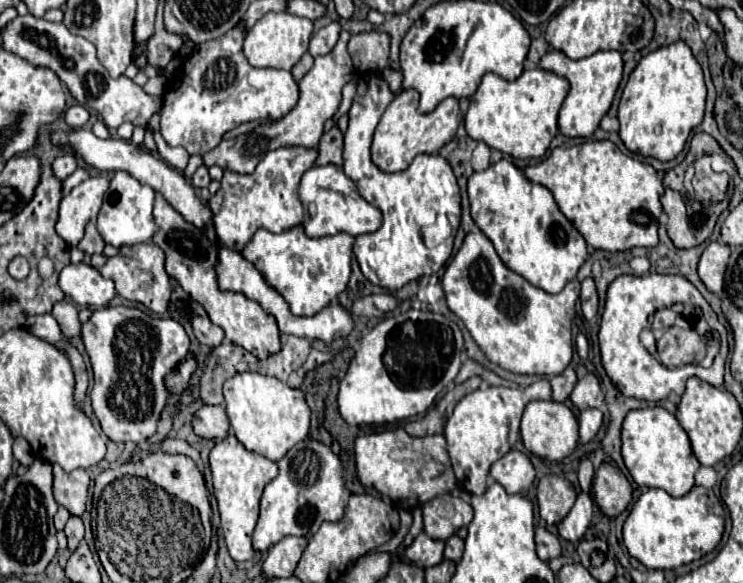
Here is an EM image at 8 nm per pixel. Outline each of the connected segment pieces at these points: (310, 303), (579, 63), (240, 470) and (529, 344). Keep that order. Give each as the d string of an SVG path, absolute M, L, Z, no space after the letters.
M301 226L281 234L261 228L241 254L263 274L265 282L285 298L295 316L313 316L347 288L351 274L351 246L353 236L343 232L335 236L309 238Z
M549 50L541 58L541 68L567 78L571 84L571 90L559 110L559 132L571 138L589 138L597 130L601 118L611 108L613 96L623 78L621 54L617 50L603 50L581 60L571 60L563 52Z
M229 434L213 446L209 454L209 466L213 472L213 494L217 498L227 550L235 562L251 560L255 556L255 550L251 546L251 534L259 516L259 498L263 488L277 476L277 464L265 456L245 450L243 444L239 444L239 440Z
M473 228L443 274L449 310L461 318L481 352L501 368L515 374L555 376L573 358L571 322L581 284L571 280L559 294L547 294L509 270L497 256L491 240Z

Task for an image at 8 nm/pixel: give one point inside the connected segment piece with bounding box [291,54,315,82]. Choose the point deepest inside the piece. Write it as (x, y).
(304, 65)

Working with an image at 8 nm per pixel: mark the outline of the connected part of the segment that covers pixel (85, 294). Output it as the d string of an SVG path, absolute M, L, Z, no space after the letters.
M85 262L63 268L59 274L59 286L75 304L83 308L103 308L117 294L113 280L103 278Z

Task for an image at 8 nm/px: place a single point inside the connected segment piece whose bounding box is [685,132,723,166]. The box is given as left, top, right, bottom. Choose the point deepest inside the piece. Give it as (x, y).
(701, 143)

